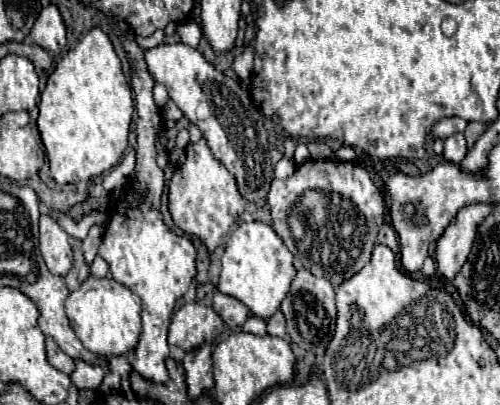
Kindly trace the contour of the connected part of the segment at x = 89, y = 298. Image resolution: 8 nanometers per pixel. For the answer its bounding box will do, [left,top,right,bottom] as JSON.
[65,275,141,355]

